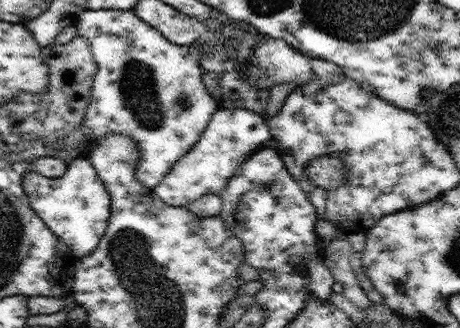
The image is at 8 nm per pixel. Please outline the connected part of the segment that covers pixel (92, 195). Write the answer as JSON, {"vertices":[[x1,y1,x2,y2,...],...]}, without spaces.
{"vertices":[[87,158,76,159,68,164,66,173,60,177,43,176,36,172,36,169,26,170,23,177,23,186,31,208,39,215,39,218,47,224,51,232,64,242,69,250,78,259,91,254,99,244,107,230,111,216,111,195,107,192,103,181,98,177,95,167]]}

